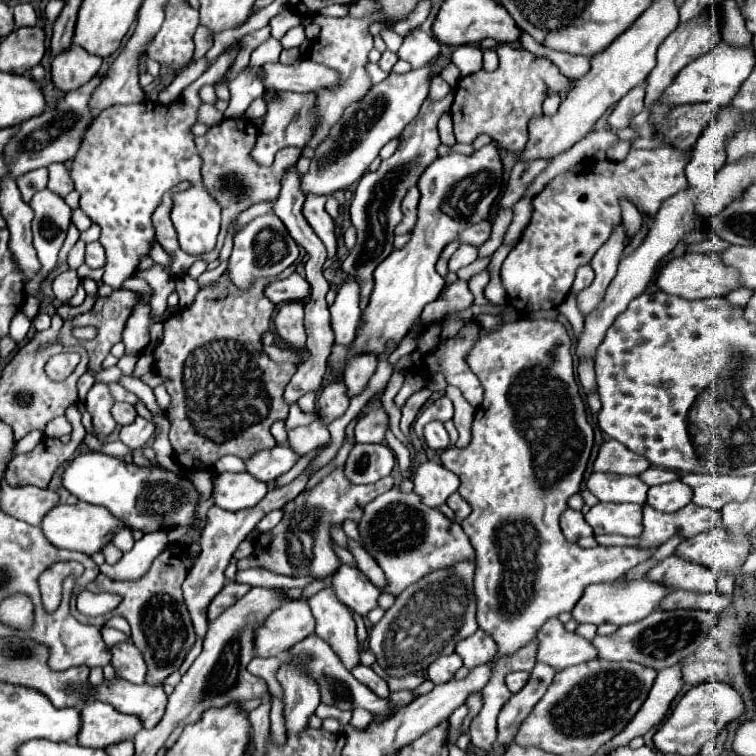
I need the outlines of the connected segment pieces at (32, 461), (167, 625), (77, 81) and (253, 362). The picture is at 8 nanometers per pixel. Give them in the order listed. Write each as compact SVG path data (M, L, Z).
M82 400L74 402L74 406L68 406L66 410L66 418L72 424L72 440L68 444L64 444L58 438L53 441L46 437L32 450L26 454L18 454L10 460L10 468L6 468L6 482L12 486L22 486L22 484L34 484L38 488L48 488L48 482L52 478L52 474L56 472L56 468L60 464L64 464L66 460L70 460L70 456L74 454L74 450L78 448L78 444L82 442L86 430L80 422L80 408L84 406Z
M170 544L168 548L162 550L162 554L158 558L154 558L148 572L138 580L112 580L104 574L98 574L96 580L86 584L86 590L92 590L92 592L118 592L118 594L122 594L122 602L116 610L112 610L100 618L84 618L72 602L70 612L78 622L92 624L100 630L104 628L104 624L112 616L126 618L128 624L132 626L132 640L134 640L136 648L142 652L144 662L148 666L146 684L162 686L164 680L180 668L186 654L190 652L190 648L196 642L192 620L188 618L186 602L182 598L182 582L196 560L198 560L198 554L192 556L184 546Z
M72 46L64 54L58 54L52 62L52 82L64 94L78 90L86 82L90 82L102 66L102 58L88 54Z
M224 272L218 284L198 292L192 306L174 312L164 322L164 338L154 350L154 370L166 380L164 386L172 396L172 410L168 410L172 428L168 436L176 460L184 470L212 468L214 462L226 454L246 460L256 450L276 446L276 440L270 434L270 424L274 420L286 420L288 416L284 388L296 372L296 364L276 364L262 350L262 336L272 328L276 310L264 294L268 284L270 280L258 279L250 292L242 292L228 282L228 274Z

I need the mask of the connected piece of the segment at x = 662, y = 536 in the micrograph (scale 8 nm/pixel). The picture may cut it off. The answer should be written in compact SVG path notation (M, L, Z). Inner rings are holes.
M692 502L672 514L660 514L658 510L650 510L650 506L644 506L644 530L640 536L628 538L608 534L608 536L596 536L596 542L600 546L660 546L674 534L690 538L696 536L698 532L716 528L720 522L722 522L720 512L696 506Z

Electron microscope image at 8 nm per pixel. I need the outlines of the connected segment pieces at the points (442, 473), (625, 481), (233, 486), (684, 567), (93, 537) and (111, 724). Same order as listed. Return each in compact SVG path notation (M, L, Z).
M424 462L414 474L414 492L430 508L440 508L458 490L460 480L438 462Z
M594 472L586 482L588 490L600 502L636 502L644 504L648 486L638 476L618 476Z
M222 472L212 482L214 504L230 512L256 506L256 502L260 502L260 498L264 498L266 492L268 492L266 482L260 482L246 472L242 474Z
M670 554L648 570L652 582L668 582L668 586L696 592L714 592L716 574L708 566L690 562L678 554Z
M78 502L74 506L58 504L40 522L40 528L44 530L44 536L56 548L76 550L76 552L84 552L84 554L94 554L104 544L108 544L112 540L114 532L118 530L118 526L120 526L120 522L106 508L94 506L94 504L86 504L86 502Z
M86 702L80 710L80 732L76 744L90 748L106 748L108 744L132 738L142 726L136 716L120 714L106 702Z

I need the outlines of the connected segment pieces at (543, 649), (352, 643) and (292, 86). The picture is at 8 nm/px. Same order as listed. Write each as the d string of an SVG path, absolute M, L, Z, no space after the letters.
M550 618L538 632L538 660L550 664L554 670L562 670L574 664L594 660L596 648L592 642L568 632L558 618Z
M326 588L308 600L316 618L316 636L332 646L340 662L352 670L360 664L360 642L350 608L344 606L332 588Z
M298 58L290 66L282 66L280 62L268 64L264 68L264 86L276 90L292 90L292 92L314 92L332 86L338 88L340 74L308 58Z

